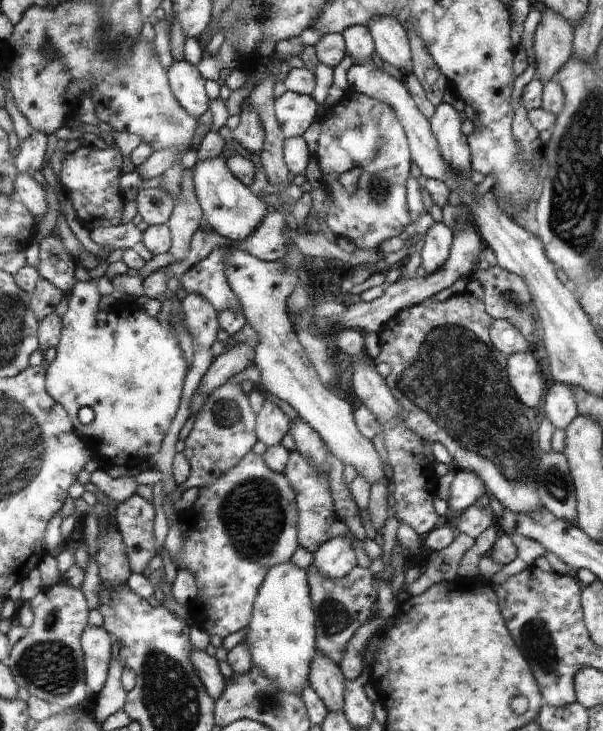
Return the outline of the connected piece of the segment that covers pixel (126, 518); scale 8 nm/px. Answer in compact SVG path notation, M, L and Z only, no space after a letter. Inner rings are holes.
M138 493L123 500L116 509L116 524L122 534L131 572L138 574L156 554L154 542L154 508Z

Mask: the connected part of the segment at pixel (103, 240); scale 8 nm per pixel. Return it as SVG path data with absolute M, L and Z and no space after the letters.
M131 222L118 224L118 226L100 226L96 230L90 231L91 238L101 246L110 251L117 249L131 249L142 242L142 232Z

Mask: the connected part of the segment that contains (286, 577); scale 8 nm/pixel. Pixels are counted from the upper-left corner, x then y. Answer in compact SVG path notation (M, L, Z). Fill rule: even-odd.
M282 562L268 574L264 590L260 590L260 602L256 602L256 618L248 625L248 634L243 642L248 644L253 666L260 666L268 678L274 678L283 690L301 694L310 681L311 662L316 650L314 609L310 598L307 570L294 562Z

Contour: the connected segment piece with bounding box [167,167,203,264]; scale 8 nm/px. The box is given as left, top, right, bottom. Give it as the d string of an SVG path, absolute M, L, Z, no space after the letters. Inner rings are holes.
M193 168L187 169L184 174L182 198L175 204L174 212L167 222L171 232L172 248L170 254L175 258L175 262L184 260L190 252L190 242L196 230L200 229L200 220L203 212L194 192Z

